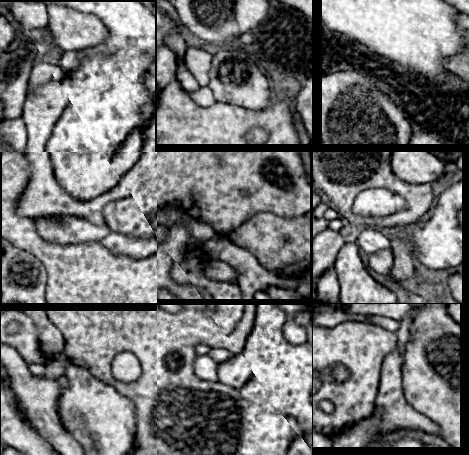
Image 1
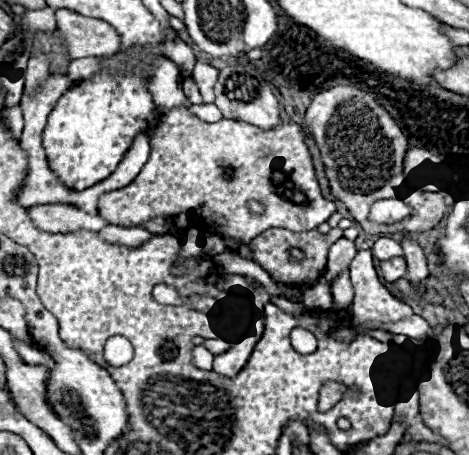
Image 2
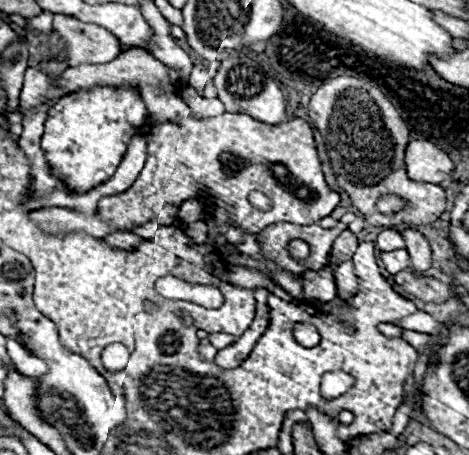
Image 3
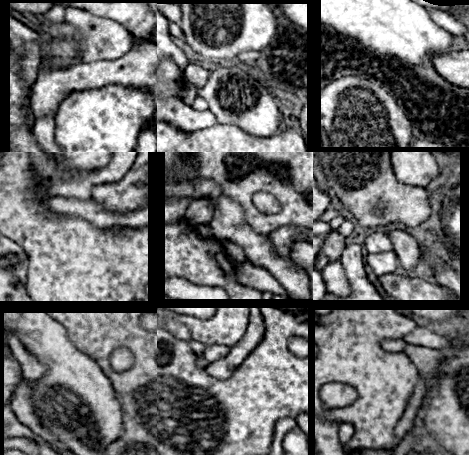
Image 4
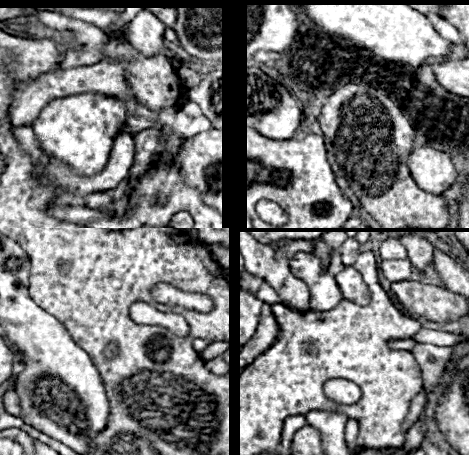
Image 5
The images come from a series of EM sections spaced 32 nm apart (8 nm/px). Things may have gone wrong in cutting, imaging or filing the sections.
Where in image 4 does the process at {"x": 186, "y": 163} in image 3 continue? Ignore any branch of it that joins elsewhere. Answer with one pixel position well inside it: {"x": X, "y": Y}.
{"x": 289, "y": 163}

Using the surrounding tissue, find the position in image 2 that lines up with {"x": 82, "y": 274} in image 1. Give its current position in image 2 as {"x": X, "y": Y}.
{"x": 74, "y": 266}

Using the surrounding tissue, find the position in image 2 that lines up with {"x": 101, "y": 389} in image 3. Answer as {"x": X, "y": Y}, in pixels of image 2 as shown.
{"x": 104, "y": 382}

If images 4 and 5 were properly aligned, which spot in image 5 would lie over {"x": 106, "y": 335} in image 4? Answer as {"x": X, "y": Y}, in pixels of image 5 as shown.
{"x": 96, "y": 326}

